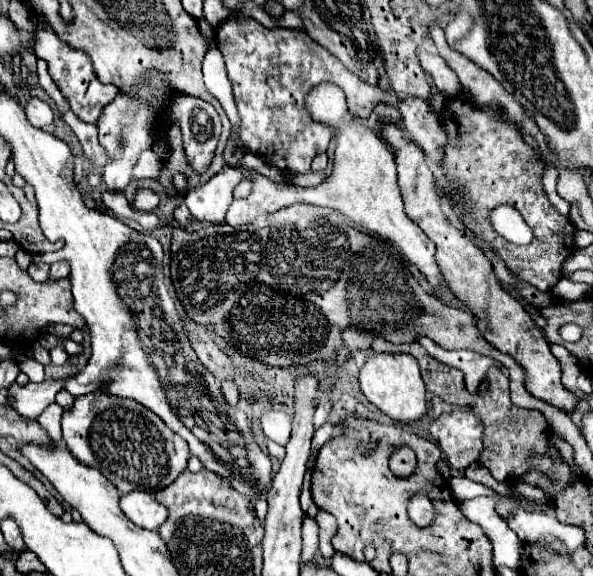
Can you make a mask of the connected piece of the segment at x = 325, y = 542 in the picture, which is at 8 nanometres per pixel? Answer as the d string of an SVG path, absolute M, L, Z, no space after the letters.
M323 510L315 516L315 520L319 524L319 552L325 560L329 560L335 554L335 548L331 546L331 540L337 532L337 520L329 512L323 512Z

